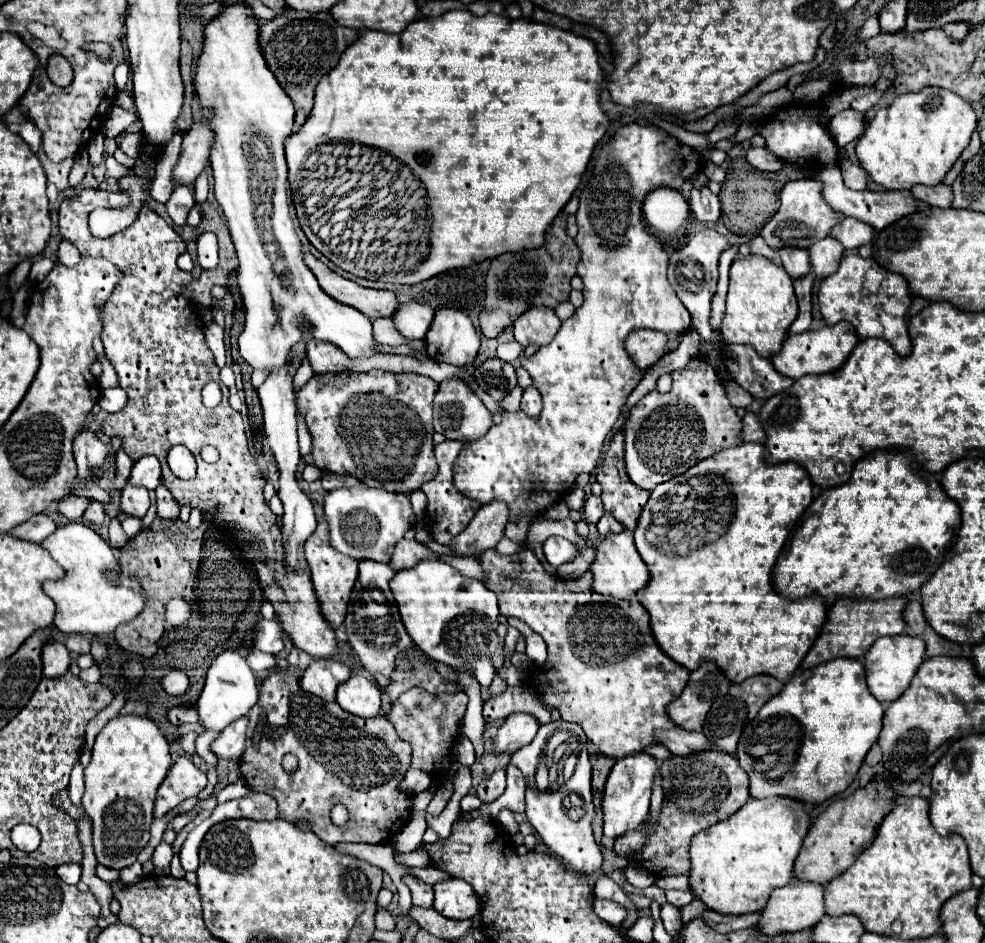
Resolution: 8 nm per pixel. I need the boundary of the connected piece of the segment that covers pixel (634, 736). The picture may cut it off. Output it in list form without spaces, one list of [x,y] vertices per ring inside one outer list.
[[[489,548],[489,550],[485,550],[485,552],[479,556],[479,564],[481,564],[483,574],[485,574],[485,586],[491,588],[491,590],[497,594],[497,598],[499,598],[499,612],[501,612],[501,616],[515,616],[515,618],[519,618],[521,622],[525,622],[533,632],[537,632],[537,634],[545,640],[549,656],[547,656],[545,666],[541,666],[541,668],[537,668],[537,670],[543,672],[543,674],[547,676],[547,680],[551,682],[551,692],[547,692],[547,696],[541,696],[541,700],[543,700],[543,704],[545,704],[549,710],[551,710],[551,708],[559,708],[561,720],[565,720],[565,722],[577,722],[577,724],[583,728],[585,736],[587,736],[605,756],[609,756],[609,758],[613,758],[613,760],[627,758],[627,756],[631,756],[631,754],[643,752],[647,746],[657,744],[655,732],[679,728],[679,726],[669,718],[669,714],[667,714],[667,704],[673,702],[673,700],[683,692],[683,688],[685,688],[685,684],[687,684],[691,672],[689,672],[685,666],[673,662],[673,660],[659,648],[659,644],[657,644],[657,640],[655,640],[655,636],[653,636],[653,632],[651,632],[649,612],[643,608],[643,604],[639,604],[639,602],[633,602],[633,604],[629,604],[629,602],[619,602],[619,600],[615,600],[615,598],[607,598],[607,596],[603,596],[603,594],[597,594],[597,592],[591,590],[591,588],[585,588],[585,590],[583,590],[583,588],[579,586],[579,580],[577,580],[575,584],[571,584],[571,588],[567,590],[567,582],[565,582],[565,580],[559,580],[559,578],[555,580],[553,576],[549,576],[549,574],[543,570],[543,566],[539,564],[539,560],[537,560],[537,556],[533,554],[533,550],[529,550],[529,548],[523,548],[523,550],[515,552],[515,554],[499,554],[495,548]]]

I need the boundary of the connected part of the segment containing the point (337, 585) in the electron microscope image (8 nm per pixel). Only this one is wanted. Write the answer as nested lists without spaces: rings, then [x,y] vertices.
[[[321,522],[317,526],[317,530],[311,534],[311,538],[307,540],[305,558],[307,558],[307,564],[311,568],[311,580],[313,580],[313,586],[315,586],[315,592],[317,592],[317,600],[321,604],[321,612],[333,628],[339,628],[339,624],[345,618],[347,602],[349,602],[351,590],[355,586],[355,580],[357,580],[357,560],[337,552],[329,544],[329,530],[327,530],[325,522]]]

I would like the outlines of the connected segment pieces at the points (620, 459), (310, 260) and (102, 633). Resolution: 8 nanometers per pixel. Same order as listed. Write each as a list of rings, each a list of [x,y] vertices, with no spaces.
[[[615,434],[607,458],[597,472],[597,482],[601,484],[601,500],[605,504],[605,512],[611,512],[625,530],[635,530],[643,506],[649,500],[649,490],[637,488],[627,476],[625,470],[625,436]]]
[[[305,252],[305,264],[311,268],[311,272],[319,280],[319,286],[323,286],[331,298],[361,310],[369,318],[393,318],[397,314],[397,308],[401,306],[395,292],[363,288],[357,282],[333,272],[311,252]]]
[[[69,522],[67,526],[59,526],[41,544],[67,572],[63,580],[45,584],[45,592],[57,604],[55,626],[61,632],[107,638],[113,636],[119,624],[135,620],[135,616],[145,608],[145,590],[141,580],[135,574],[123,574],[113,548],[95,530],[81,522]]]

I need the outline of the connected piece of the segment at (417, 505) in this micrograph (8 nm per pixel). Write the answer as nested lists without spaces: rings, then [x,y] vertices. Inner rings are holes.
[[[419,490],[419,492],[411,492],[411,504],[413,504],[413,514],[415,516],[421,516],[423,512],[425,512],[425,496],[423,496],[423,490]]]

